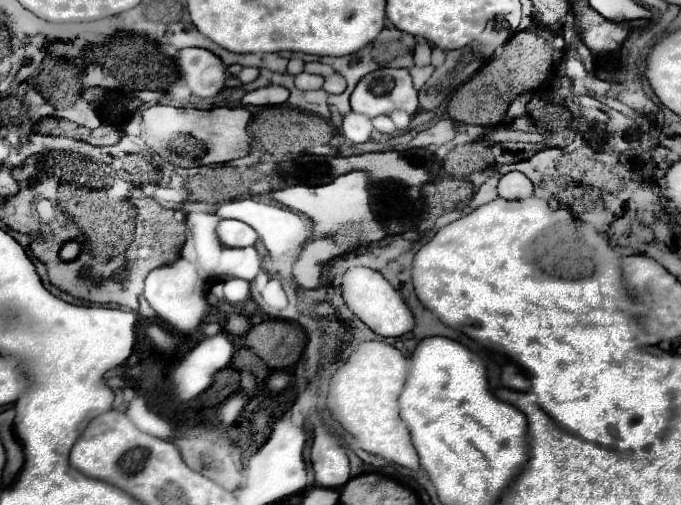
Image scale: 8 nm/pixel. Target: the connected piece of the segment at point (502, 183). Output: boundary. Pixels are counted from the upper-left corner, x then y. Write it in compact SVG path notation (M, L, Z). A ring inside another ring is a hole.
M511 171L499 179L497 191L503 199L527 199L533 195L533 183L525 173Z

